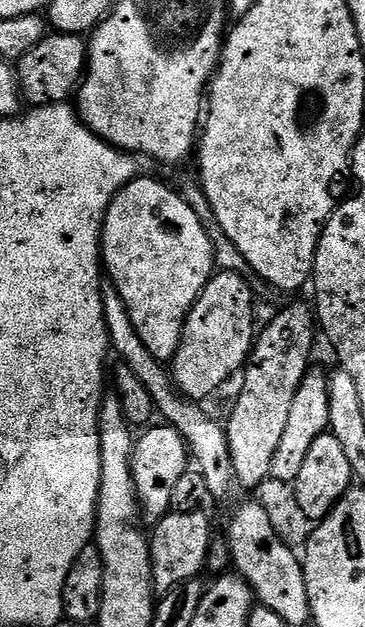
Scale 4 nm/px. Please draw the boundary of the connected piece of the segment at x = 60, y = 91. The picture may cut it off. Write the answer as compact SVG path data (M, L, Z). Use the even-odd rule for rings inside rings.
M53 32L42 43L38 43L30 55L22 55L18 63L18 84L23 100L32 107L67 102L68 96L77 92L87 64L88 46L83 36Z

